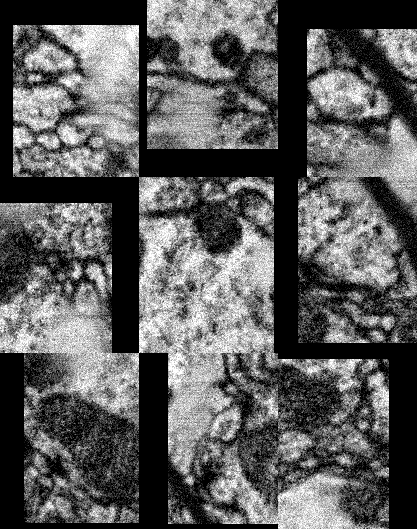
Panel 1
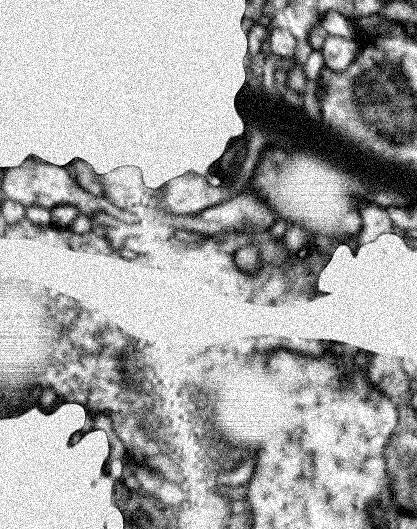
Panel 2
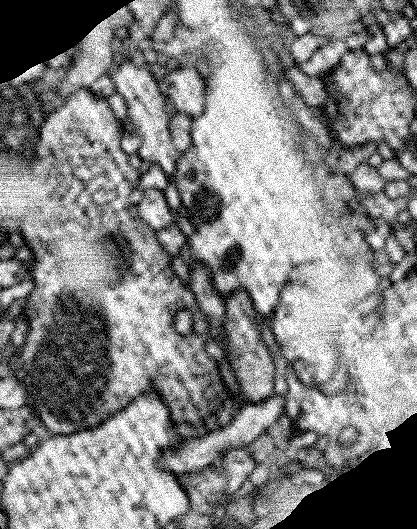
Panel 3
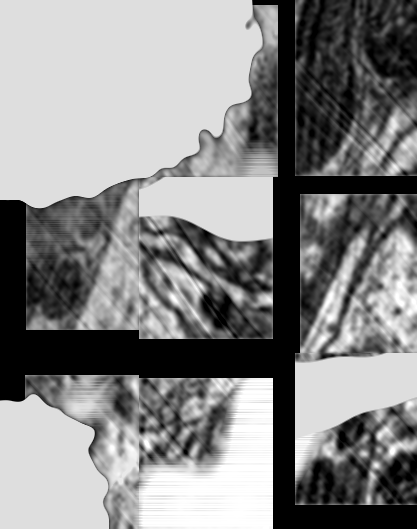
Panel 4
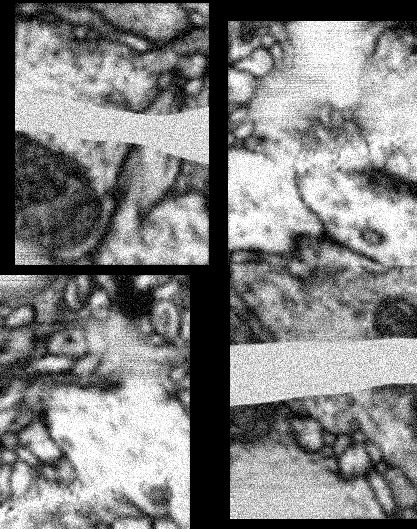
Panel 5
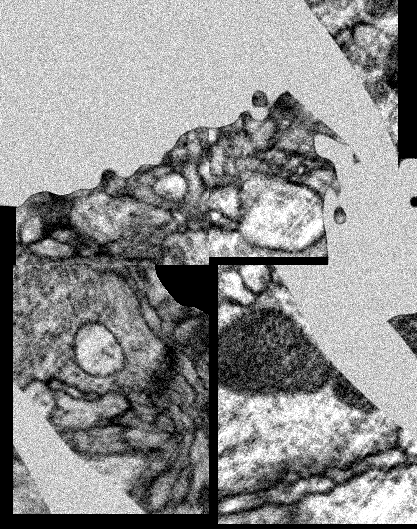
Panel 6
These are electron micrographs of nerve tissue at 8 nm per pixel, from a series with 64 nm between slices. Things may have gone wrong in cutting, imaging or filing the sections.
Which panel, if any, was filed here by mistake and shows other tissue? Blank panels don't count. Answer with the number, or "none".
4

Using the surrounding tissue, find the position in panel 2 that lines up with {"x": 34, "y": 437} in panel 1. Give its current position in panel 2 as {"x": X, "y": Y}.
{"x": 126, "y": 440}

